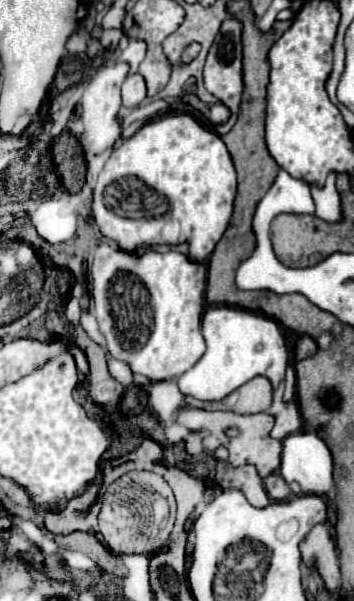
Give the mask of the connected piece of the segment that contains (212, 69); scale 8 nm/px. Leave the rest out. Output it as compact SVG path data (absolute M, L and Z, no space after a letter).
M227 17L225 23L221 25L215 43L209 49L207 61L205 61L205 69L203 69L203 81L207 91L211 91L217 99L221 99L229 109L231 109L231 117L225 125L217 125L215 131L219 135L225 135L237 119L237 111L239 111L239 101L241 101L241 93L243 93L243 79L241 79L241 31L243 31L243 23L237 17Z

